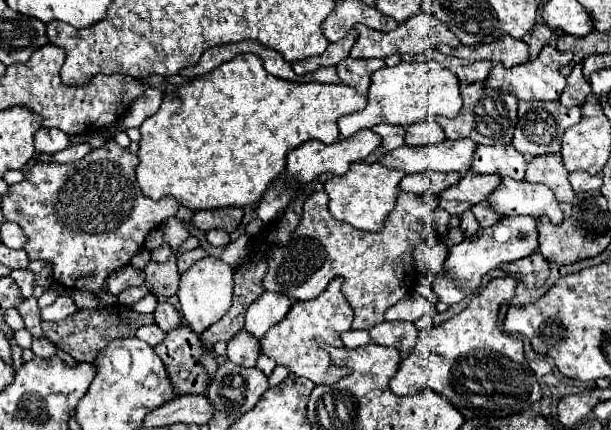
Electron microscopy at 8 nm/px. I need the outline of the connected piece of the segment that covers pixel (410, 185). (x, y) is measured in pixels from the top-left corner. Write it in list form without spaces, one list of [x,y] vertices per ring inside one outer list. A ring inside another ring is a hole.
[[[416,172],[416,174],[406,174],[400,182],[400,190],[412,192],[412,194],[440,194],[452,184],[456,184],[462,178],[460,172]]]

